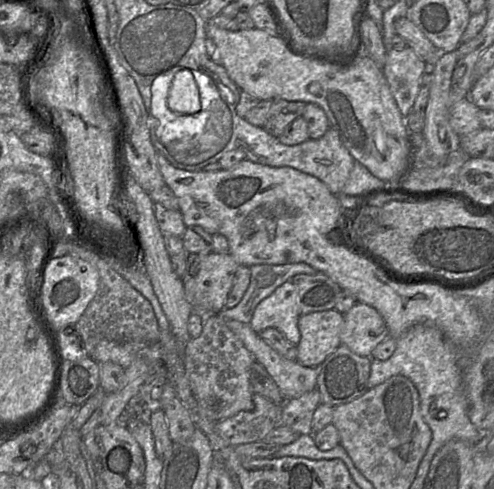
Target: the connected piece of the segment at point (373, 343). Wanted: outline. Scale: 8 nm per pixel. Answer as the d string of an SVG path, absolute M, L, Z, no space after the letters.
M357 303L343 317L341 345L357 355L370 357L374 348L390 337L383 317L369 305Z

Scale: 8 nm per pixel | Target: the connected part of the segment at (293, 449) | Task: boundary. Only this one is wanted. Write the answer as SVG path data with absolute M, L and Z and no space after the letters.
M313 435L300 436L295 442L284 445L274 454L273 458L301 457L315 461L349 459L346 451L337 446L329 451L319 450L314 442Z

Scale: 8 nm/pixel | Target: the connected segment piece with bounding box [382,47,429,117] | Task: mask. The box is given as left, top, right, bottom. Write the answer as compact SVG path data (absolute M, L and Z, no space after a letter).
M409 47L386 52L382 71L403 117L410 113L428 69L427 63Z

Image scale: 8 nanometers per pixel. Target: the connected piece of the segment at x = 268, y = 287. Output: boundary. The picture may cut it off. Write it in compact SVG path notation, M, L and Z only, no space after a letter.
M305 263L285 265L253 265L250 268L250 284L241 302L232 309L223 309L221 319L249 324L257 306L278 287L294 276L314 274L316 271Z

